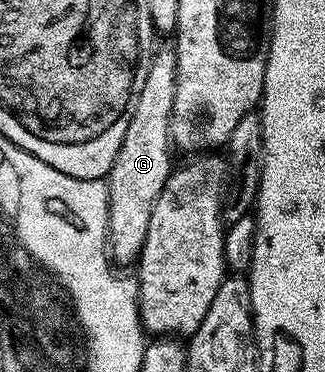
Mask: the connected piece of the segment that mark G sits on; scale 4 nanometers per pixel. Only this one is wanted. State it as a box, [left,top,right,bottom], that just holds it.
[107,47,176,265]

